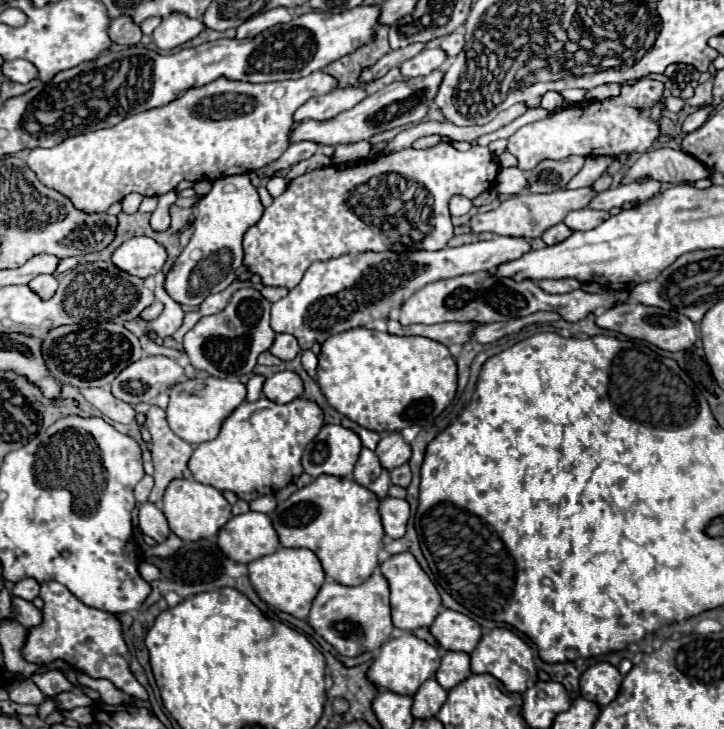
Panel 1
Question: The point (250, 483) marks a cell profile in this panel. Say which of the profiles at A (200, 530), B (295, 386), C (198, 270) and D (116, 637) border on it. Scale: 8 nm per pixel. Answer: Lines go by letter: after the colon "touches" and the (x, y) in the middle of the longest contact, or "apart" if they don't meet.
A: touches (206, 484)
B: touches (280, 402)
C: apart
D: apart

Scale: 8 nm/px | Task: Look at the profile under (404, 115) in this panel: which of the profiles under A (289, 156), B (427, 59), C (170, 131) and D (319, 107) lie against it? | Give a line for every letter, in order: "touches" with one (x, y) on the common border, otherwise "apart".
A: touches (306, 139)
B: touches (423, 75)
C: touches (291, 131)
D: touches (332, 116)

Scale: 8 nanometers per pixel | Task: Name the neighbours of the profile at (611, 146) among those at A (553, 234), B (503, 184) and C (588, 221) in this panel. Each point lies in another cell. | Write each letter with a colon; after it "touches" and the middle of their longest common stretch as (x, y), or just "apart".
A: apart
B: touches (521, 168)
C: apart

